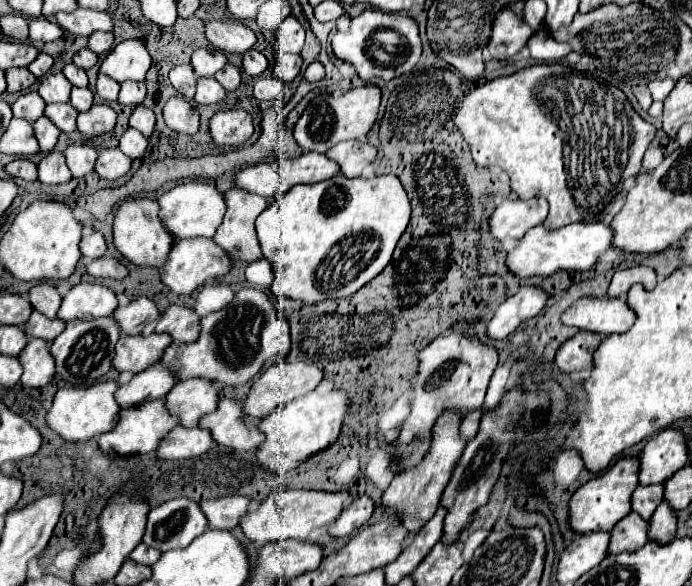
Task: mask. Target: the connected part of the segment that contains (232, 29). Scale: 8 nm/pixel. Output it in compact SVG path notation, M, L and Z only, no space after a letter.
M208 21L206 39L224 53L246 53L256 43L256 33L242 21Z

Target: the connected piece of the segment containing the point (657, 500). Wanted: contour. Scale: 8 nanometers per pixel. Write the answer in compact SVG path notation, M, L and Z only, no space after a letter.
M664 483L638 485L632 495L632 511L650 519L654 509L664 501Z

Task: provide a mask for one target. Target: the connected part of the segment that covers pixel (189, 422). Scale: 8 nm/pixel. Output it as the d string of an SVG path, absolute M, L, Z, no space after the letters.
M186 379L174 385L166 395L166 405L172 413L180 417L180 425L194 427L198 421L214 413L218 407L218 383L208 379Z

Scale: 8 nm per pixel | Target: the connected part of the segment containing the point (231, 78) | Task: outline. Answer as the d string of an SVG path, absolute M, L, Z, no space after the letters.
M228 63L222 71L216 73L216 79L226 91L234 91L240 85L240 71L232 63Z

